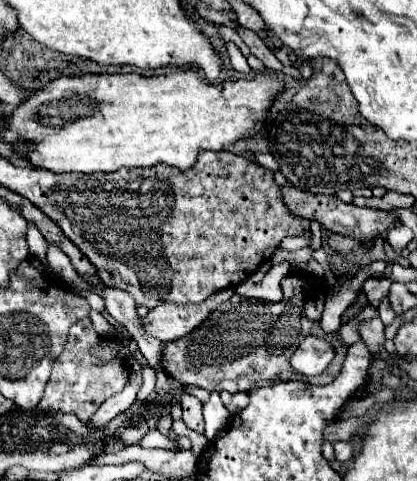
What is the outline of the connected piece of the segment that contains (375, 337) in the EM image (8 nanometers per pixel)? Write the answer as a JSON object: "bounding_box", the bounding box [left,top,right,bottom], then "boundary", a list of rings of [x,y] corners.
{"bounding_box":[361,317,385,357],"boundary":[[[375,317],[375,319],[361,325],[361,337],[363,337],[363,343],[367,345],[371,357],[377,357],[383,349],[383,343],[385,343],[383,329],[385,329],[385,325],[381,323],[379,317]]]}

